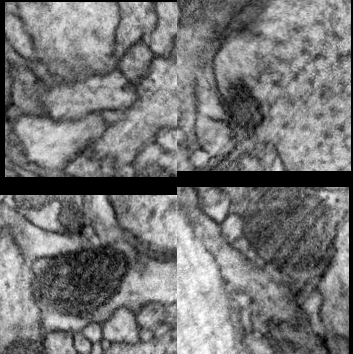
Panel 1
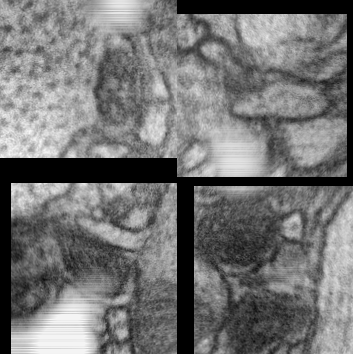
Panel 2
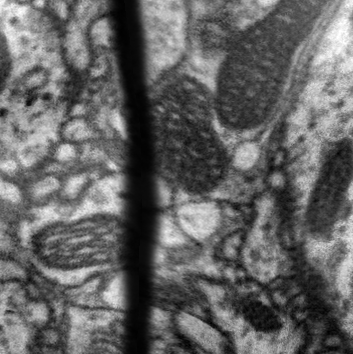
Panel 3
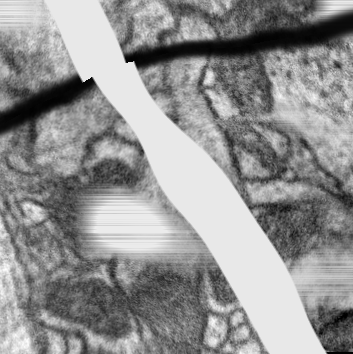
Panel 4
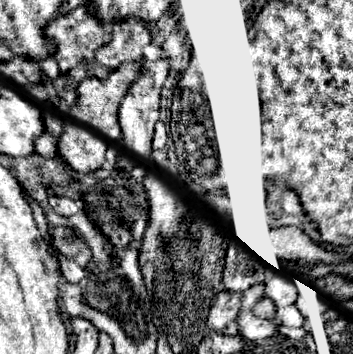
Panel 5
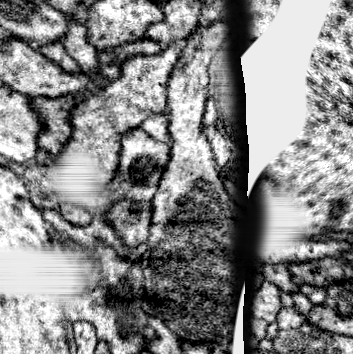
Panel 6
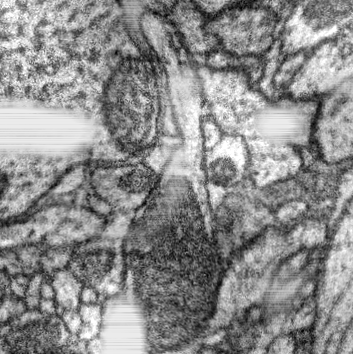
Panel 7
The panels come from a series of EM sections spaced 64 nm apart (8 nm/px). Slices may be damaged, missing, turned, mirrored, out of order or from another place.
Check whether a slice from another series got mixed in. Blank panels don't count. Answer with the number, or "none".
3

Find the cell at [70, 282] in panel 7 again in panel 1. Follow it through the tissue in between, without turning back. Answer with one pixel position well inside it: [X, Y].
[122, 328]

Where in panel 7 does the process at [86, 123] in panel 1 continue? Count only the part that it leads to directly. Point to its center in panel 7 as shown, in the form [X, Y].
[348, 120]

